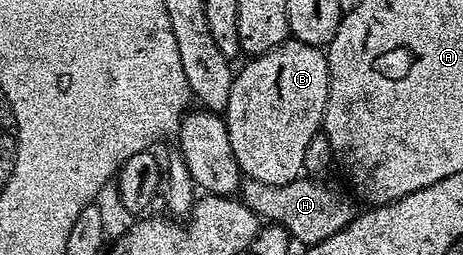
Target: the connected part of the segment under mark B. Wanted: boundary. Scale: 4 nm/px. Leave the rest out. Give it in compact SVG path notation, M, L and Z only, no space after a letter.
M288 40L268 54L252 57L248 62L251 63L231 79L229 104L225 111L233 156L246 177L277 186L289 184L304 173L305 148L309 148L309 140L320 133L323 125L323 113L329 96L326 53L318 46Z

